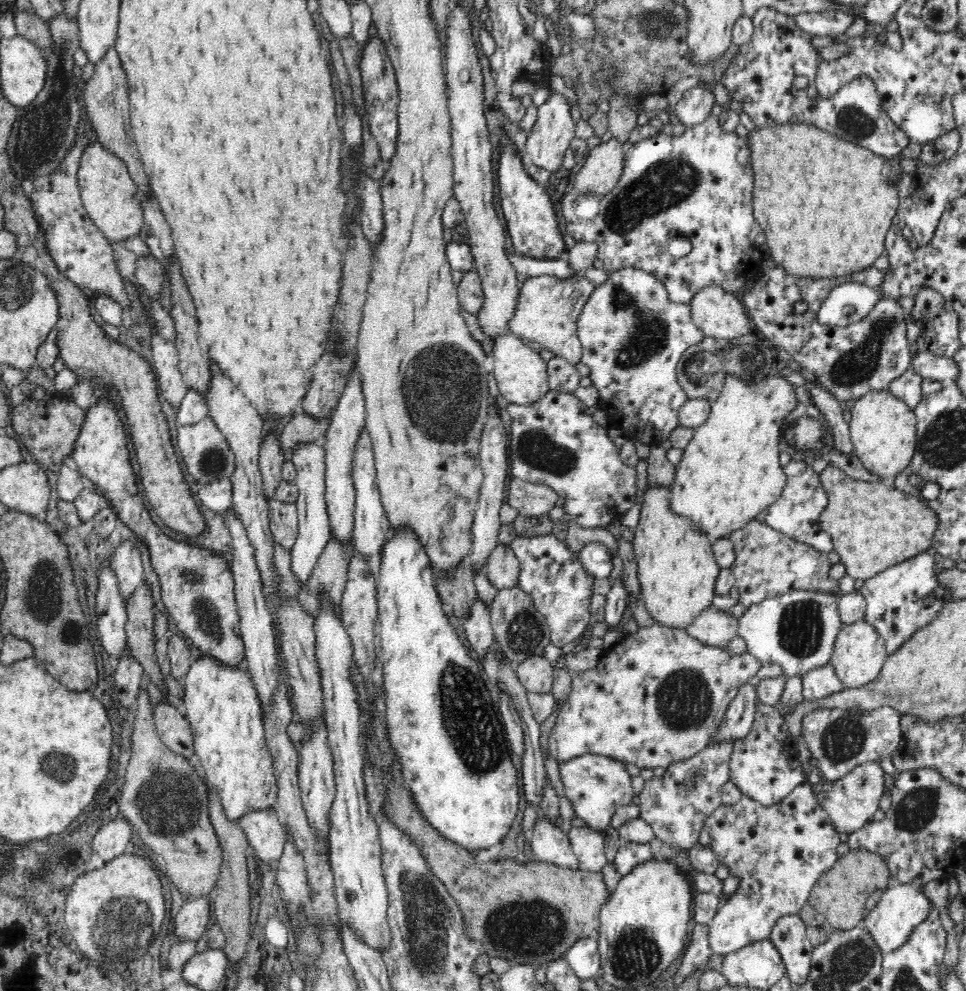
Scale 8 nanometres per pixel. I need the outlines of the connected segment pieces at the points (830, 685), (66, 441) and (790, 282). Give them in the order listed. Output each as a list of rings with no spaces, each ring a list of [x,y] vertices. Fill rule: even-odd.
[[[831,663],[814,667],[802,677],[802,695],[806,701],[826,698],[843,689]]]
[[[56,395],[43,397],[40,400],[31,396],[11,410],[12,428],[18,434],[24,450],[32,454],[35,462],[46,470],[55,473],[63,465],[62,460],[73,453],[81,426],[85,419],[85,411],[74,403],[73,399],[66,401]]]
[[[776,266],[757,276],[754,286],[750,290],[739,293],[739,296],[743,301],[744,308],[747,310],[747,315],[754,321],[753,329],[762,334],[774,346],[784,348],[798,364],[813,372],[818,384],[830,392],[838,402],[846,402],[850,399],[857,401],[861,396],[873,390],[888,392],[890,383],[911,367],[914,349],[908,345],[906,340],[906,310],[902,309],[898,301],[894,301],[893,298],[880,298],[878,304],[870,310],[868,316],[862,318],[860,322],[854,322],[854,325],[830,326],[820,324],[820,321],[817,320],[818,311],[827,293],[836,286],[854,282],[866,284],[869,288],[878,288],[883,281],[883,274],[873,266],[837,277],[833,279],[818,278],[818,280],[808,277],[796,277],[788,274],[786,269]],[[798,302],[808,304],[808,309],[802,314],[798,314],[793,310]]]

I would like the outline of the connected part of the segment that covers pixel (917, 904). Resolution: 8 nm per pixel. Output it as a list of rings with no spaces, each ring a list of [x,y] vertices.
[[[893,882],[883,891],[880,901],[874,908],[867,911],[860,925],[870,933],[882,953],[891,953],[910,938],[914,927],[929,915],[932,907],[933,903],[917,884]]]

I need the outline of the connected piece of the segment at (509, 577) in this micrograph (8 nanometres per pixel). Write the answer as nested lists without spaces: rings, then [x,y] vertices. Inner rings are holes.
[[[499,545],[492,550],[485,566],[490,583],[498,590],[519,584],[520,562],[510,545]]]

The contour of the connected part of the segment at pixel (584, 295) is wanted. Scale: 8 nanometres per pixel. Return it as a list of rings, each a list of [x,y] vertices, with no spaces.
[[[583,273],[563,279],[550,275],[528,277],[519,289],[516,312],[508,322],[509,332],[522,340],[536,342],[540,348],[552,351],[555,357],[562,357],[576,365],[583,353],[577,337],[577,320],[595,288]]]

